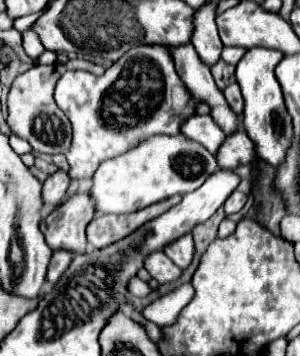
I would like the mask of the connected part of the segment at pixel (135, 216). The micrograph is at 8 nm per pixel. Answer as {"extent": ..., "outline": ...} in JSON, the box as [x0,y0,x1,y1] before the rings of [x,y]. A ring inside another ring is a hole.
{"extent":[88,196,182,248],"outline":[[[172,196],[166,198],[162,202],[156,202],[148,208],[142,208],[138,212],[132,214],[124,214],[124,216],[116,216],[116,214],[106,214],[106,216],[98,216],[88,224],[88,242],[94,248],[104,248],[110,246],[118,240],[122,240],[124,236],[128,236],[130,232],[134,232],[136,228],[140,228],[142,224],[146,224],[148,220],[164,214],[166,210],[170,210],[172,206],[176,206],[182,200],[182,196]]]}

